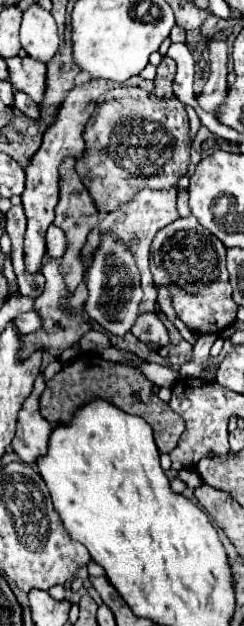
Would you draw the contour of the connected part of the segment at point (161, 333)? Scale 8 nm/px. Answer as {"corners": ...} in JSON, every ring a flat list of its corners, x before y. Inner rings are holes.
{"corners":[[141,314,137,318,137,324,131,330,137,340,141,340,145,346,157,346,157,350,165,348,169,342,167,330,163,326,163,322,157,318,157,314]]}

